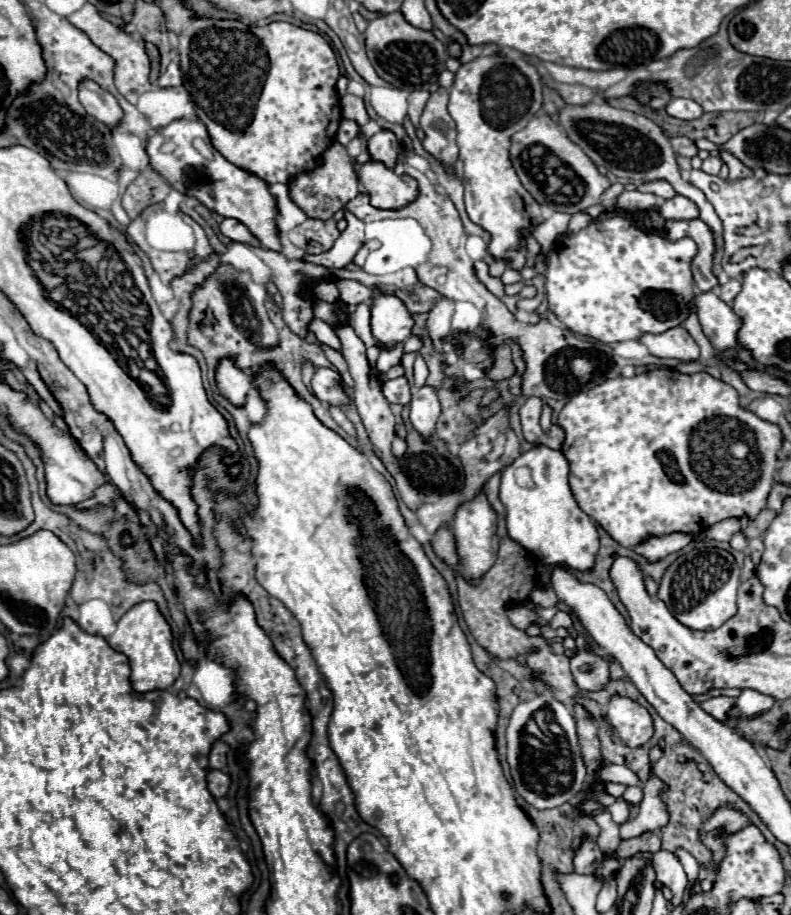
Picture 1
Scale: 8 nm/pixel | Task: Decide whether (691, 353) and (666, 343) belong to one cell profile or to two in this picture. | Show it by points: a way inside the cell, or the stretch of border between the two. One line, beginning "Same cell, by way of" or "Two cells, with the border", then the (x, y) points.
Same cell, by way of (679, 348)

